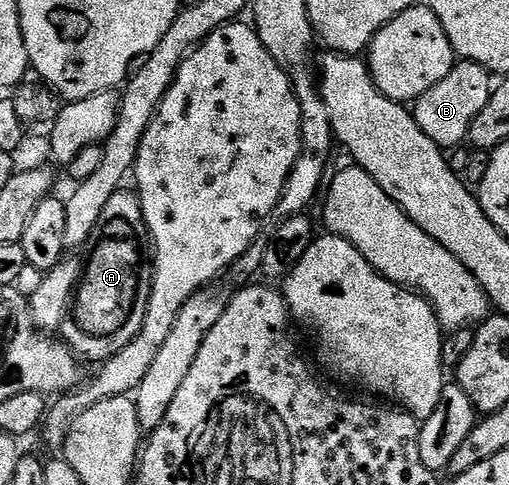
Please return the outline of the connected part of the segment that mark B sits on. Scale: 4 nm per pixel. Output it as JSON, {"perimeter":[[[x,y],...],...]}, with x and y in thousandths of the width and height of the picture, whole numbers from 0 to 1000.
{"perimeter":[[[902,126],[841,190],[833,190],[811,212],[809,233],[821,249],[821,260],[847,285],[859,301],[870,305],[900,305],[917,291],[927,247],[963,212],[967,169],[965,146],[933,128]]]}

